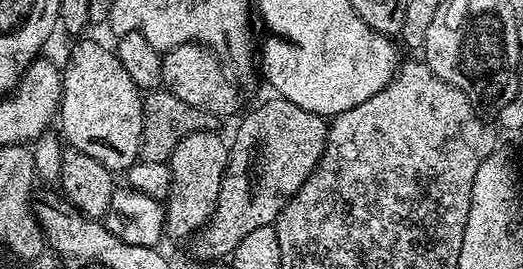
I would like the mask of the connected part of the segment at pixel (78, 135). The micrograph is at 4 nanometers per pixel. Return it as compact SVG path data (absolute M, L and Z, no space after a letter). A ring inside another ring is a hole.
M93 39L77 43L69 51L69 60L63 63L61 77L61 106L59 108L60 134L70 148L82 151L99 161L111 172L124 173L132 163L138 162L141 154L141 134L143 133L143 92L131 81L127 69L119 61L116 50L104 47Z

